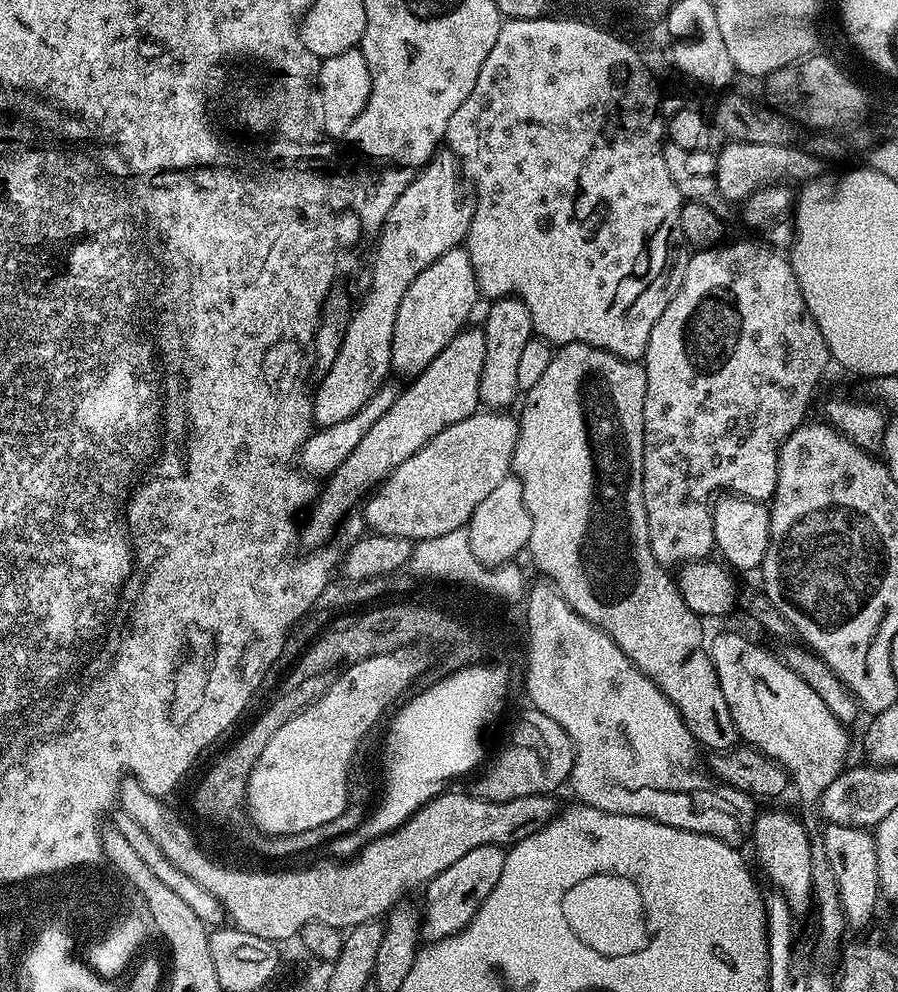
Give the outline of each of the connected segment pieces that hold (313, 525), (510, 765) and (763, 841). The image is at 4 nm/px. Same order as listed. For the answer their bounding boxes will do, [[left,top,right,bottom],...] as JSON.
[[299,327,486,550],[474,710,576,802],[751,812,813,914]]

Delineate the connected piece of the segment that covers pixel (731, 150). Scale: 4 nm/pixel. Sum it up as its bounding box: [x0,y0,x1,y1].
[715,140,822,202]

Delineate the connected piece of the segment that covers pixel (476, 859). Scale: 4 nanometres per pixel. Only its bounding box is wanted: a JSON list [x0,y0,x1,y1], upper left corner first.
[422,844,505,941]

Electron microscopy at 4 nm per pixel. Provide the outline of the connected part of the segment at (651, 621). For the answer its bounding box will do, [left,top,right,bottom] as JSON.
[512,344,737,754]

